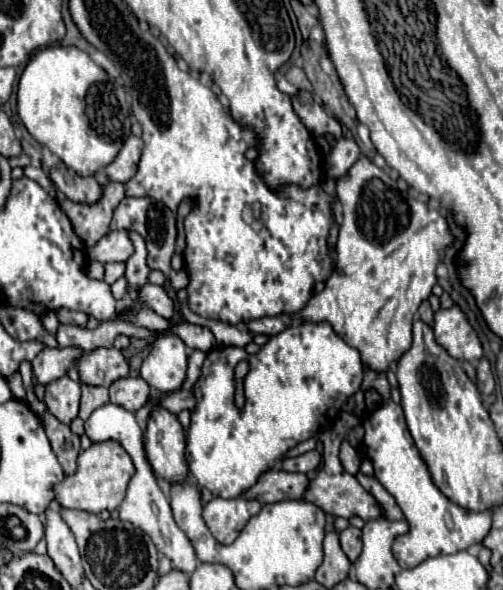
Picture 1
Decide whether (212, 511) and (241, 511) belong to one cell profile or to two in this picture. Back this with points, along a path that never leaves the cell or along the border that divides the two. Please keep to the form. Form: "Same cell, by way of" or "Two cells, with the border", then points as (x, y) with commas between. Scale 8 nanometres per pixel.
Same cell, by way of (224, 508), (233, 514), (239, 518)

